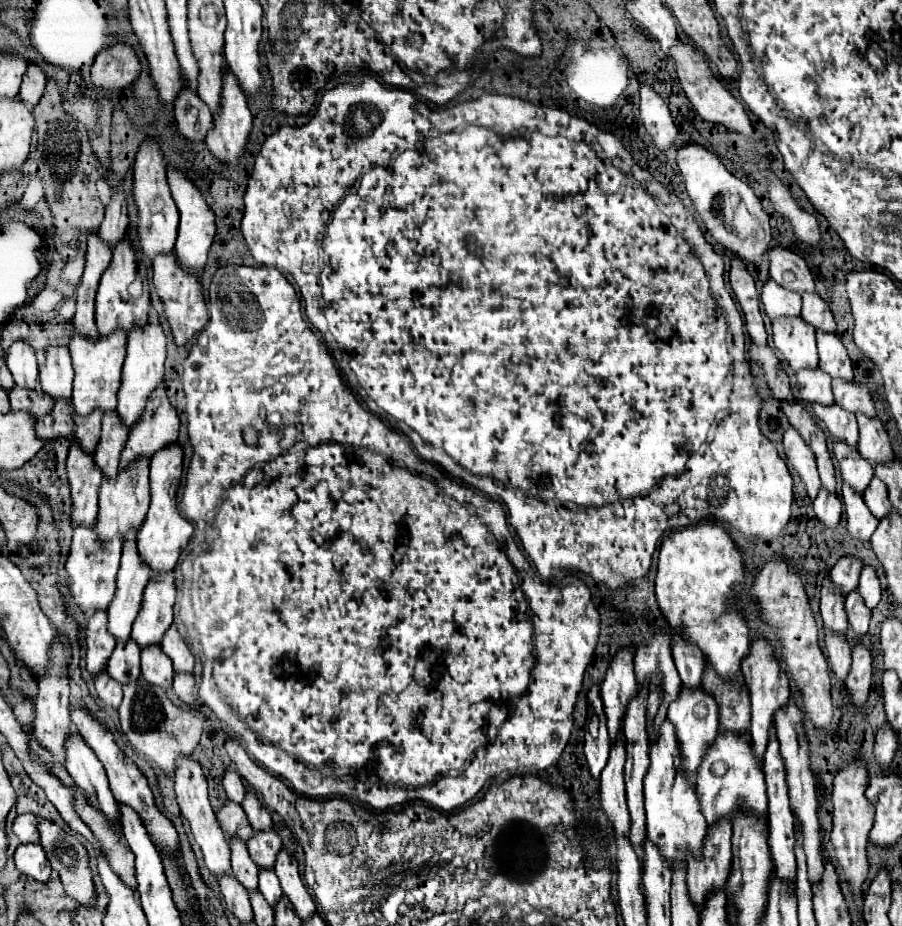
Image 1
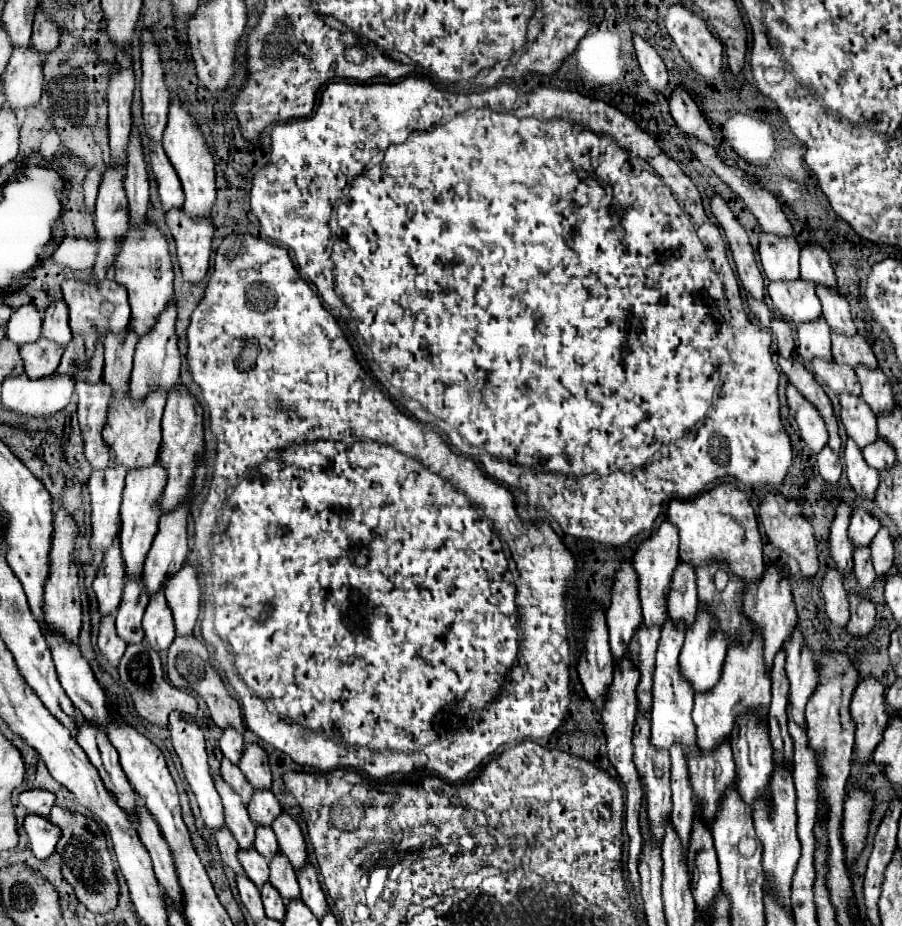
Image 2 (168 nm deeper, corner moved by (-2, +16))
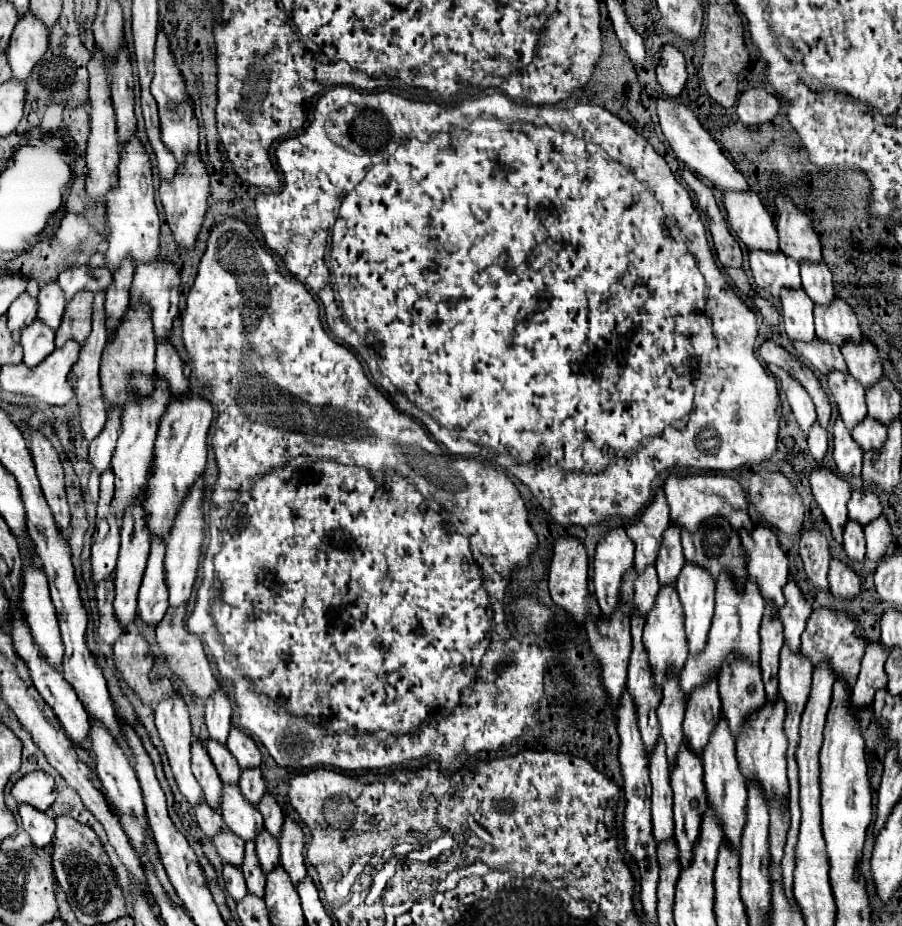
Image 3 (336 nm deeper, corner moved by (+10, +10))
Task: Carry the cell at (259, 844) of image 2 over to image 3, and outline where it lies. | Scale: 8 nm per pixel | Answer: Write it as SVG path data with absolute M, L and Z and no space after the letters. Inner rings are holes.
M224 786L222 816L224 824L244 842L254 842L264 828L262 814L254 806L248 806L248 802L244 802L238 786Z

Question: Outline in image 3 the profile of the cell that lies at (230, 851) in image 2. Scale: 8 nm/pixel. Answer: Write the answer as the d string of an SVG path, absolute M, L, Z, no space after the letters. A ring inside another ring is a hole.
M202 802L198 808L196 808L196 820L198 820L198 826L202 828L202 832L212 840L224 826L222 822L222 814L218 814L218 810L212 810L206 802Z

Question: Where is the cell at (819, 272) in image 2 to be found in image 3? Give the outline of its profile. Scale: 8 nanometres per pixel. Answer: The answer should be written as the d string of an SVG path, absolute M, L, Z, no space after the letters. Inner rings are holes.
M784 196L776 198L776 206L780 212L776 224L780 236L780 250L796 262L820 262L822 250L818 236L812 230L810 218Z

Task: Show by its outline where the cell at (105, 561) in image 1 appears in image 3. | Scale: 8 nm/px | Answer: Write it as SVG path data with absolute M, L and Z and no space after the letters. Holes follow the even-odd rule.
M108 410L106 426L102 434L90 444L90 454L88 454L88 462L98 474L104 474L104 470L110 468L118 434L120 434L120 414L116 410Z

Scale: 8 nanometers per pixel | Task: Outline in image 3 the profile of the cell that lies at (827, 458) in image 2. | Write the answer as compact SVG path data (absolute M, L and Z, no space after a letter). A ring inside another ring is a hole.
M816 422L808 434L808 448L810 448L810 454L812 458L822 464L824 462L824 456L826 456L826 450L828 450L828 434L824 432L824 428L820 428L820 424Z

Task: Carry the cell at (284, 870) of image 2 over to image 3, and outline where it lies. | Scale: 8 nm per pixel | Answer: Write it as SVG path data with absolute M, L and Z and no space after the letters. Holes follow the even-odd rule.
M264 830L256 840L256 854L258 854L258 860L260 860L264 874L270 874L278 866L278 860L280 860L278 842L274 842Z

